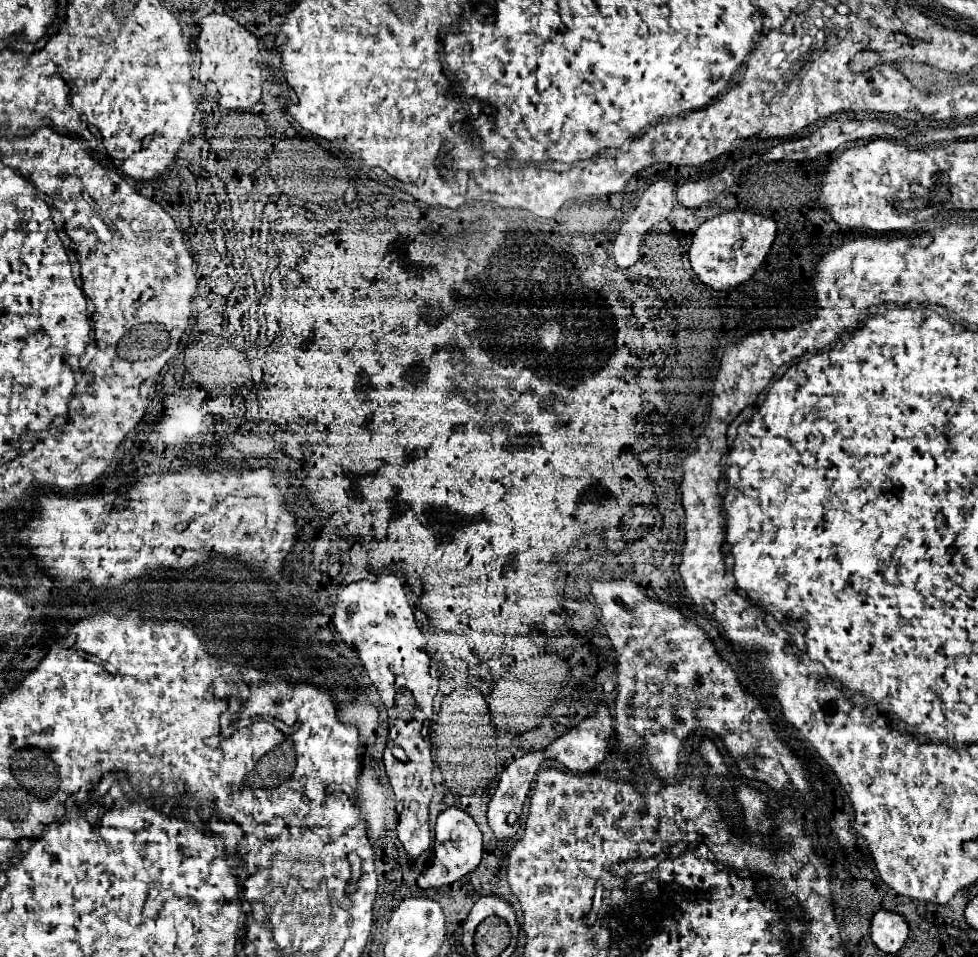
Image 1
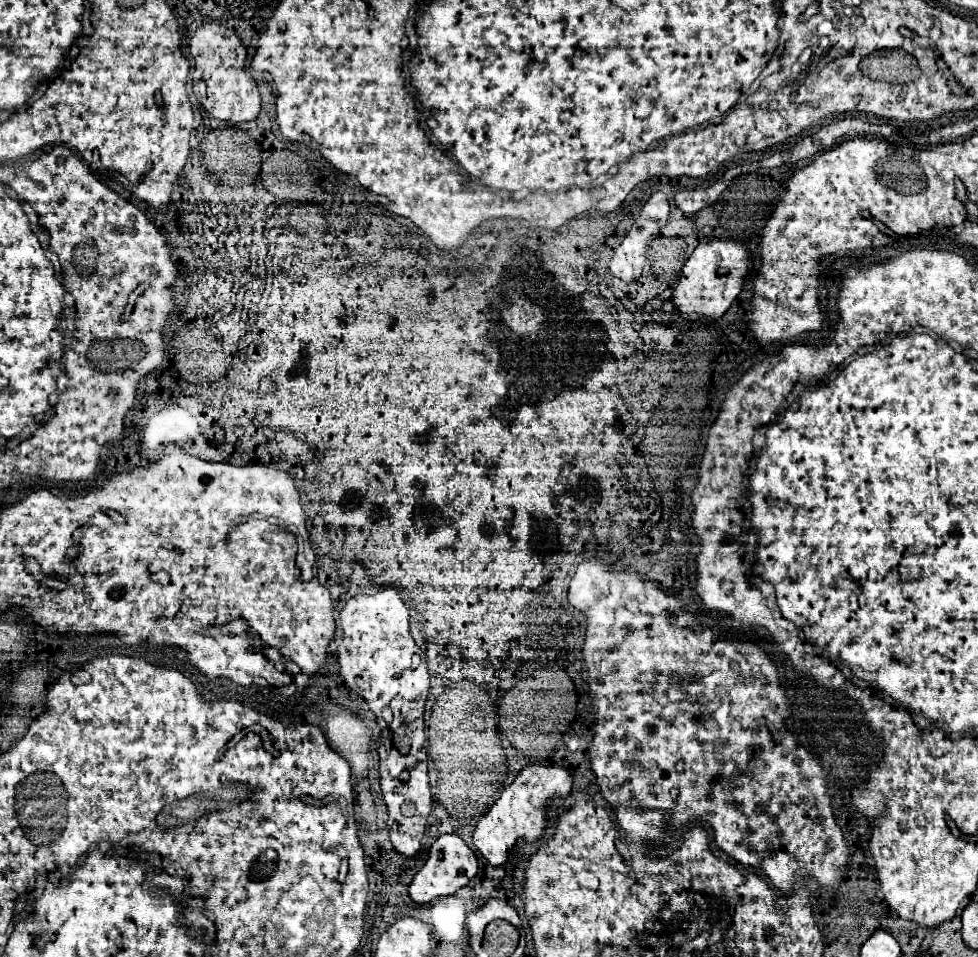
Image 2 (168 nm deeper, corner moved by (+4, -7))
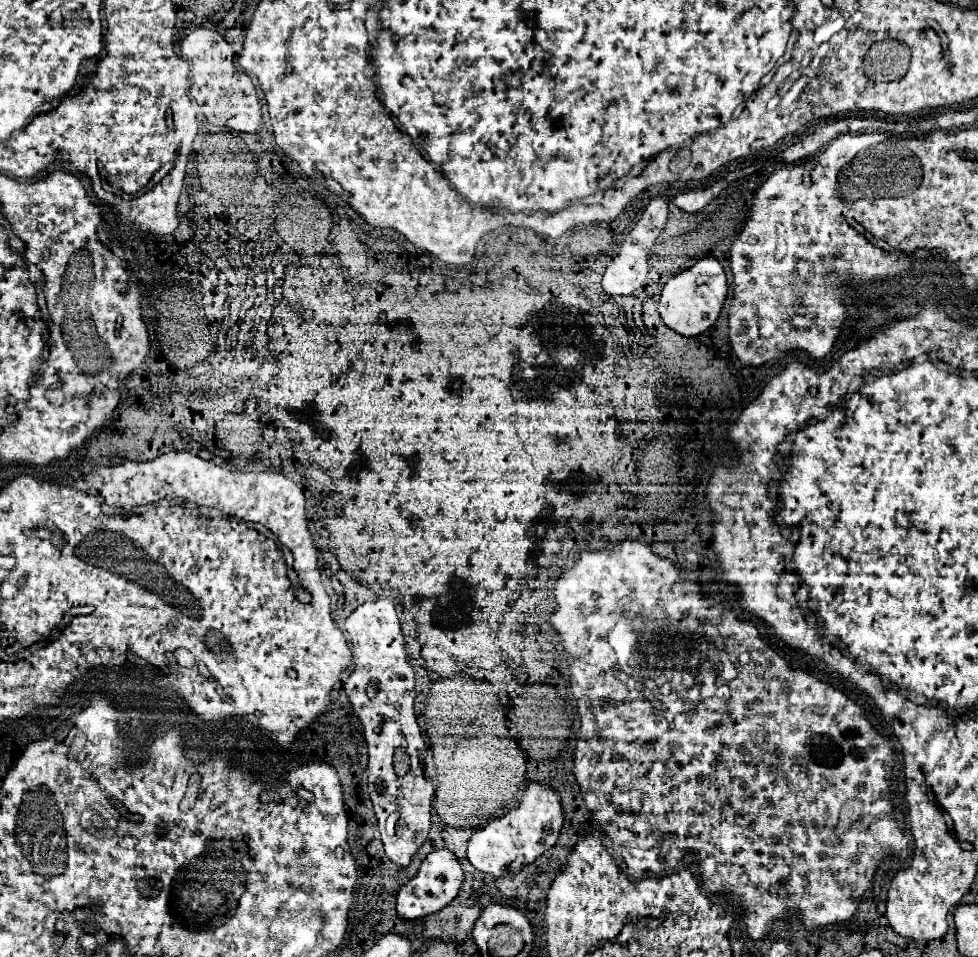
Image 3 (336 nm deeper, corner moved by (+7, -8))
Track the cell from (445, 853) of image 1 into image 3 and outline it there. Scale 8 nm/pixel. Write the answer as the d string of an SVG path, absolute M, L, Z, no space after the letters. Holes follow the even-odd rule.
M436 849L422 861L416 877L412 877L398 891L396 911L402 919L418 919L418 917L436 913L458 895L462 883L464 883L464 871L462 871L462 865L460 865L458 857L450 849Z

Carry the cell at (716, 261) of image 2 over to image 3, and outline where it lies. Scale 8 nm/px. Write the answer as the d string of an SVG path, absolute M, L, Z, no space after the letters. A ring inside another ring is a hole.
M712 255L702 257L690 269L672 277L664 285L662 295L660 295L658 313L660 313L662 321L676 333L680 333L684 337L696 337L714 325L714 321L718 319L720 309L726 301L726 295L728 295L728 283L726 283L724 267Z

